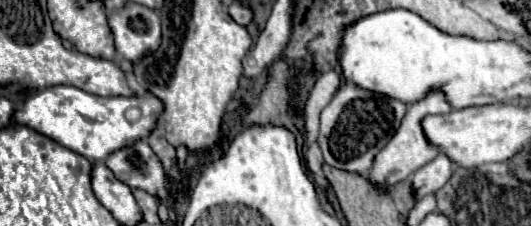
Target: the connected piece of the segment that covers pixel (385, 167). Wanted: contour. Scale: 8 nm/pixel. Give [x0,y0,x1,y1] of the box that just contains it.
[370,89,452,185]

